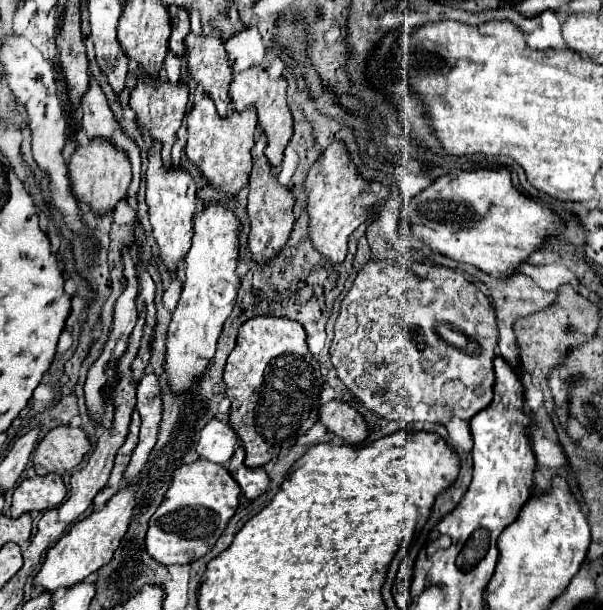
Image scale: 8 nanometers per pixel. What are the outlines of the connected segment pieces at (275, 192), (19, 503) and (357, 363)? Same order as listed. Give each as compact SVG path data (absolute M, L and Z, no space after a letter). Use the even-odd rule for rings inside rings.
M263 135L257 137L255 147L251 149L253 155L253 171L249 177L249 203L247 203L247 217L249 217L249 235L247 235L247 251L251 253L251 259L257 265L269 263L277 253L283 249L283 245L289 239L289 233L293 229L295 217L293 217L293 195L289 193L287 187L279 185L277 179L273 177L271 169L267 169L267 159L263 157Z
M47 473L43 477L27 477L13 491L11 517L17 519L21 513L47 511L65 499L65 485L61 475Z
M369 261L353 281L351 291L341 301L341 313L335 323L331 363L337 371L339 381L349 387L349 391L357 397L359 403L363 403L363 407L383 419L405 423L433 421L441 425L447 425L453 417L469 421L493 399L493 359L499 339L497 321L489 299L485 295L475 295L479 295L479 289L473 283L469 283L453 269L441 265L413 261ZM443 289L453 291L459 297L473 295L473 299L443 299ZM439 327L463 333L467 337L465 349L455 347L453 343L443 339ZM429 397L433 399L433 405L425 403L425 399Z

